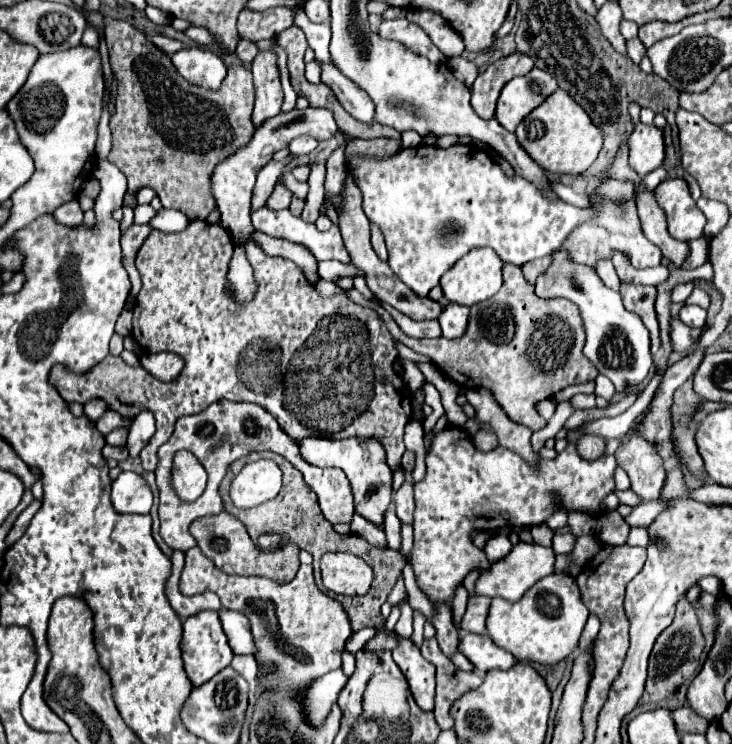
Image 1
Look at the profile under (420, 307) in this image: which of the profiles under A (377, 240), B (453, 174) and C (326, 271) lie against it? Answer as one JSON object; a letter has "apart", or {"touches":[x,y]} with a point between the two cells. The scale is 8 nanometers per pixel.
{"A":{"touches":[372,246]},"B":{"touches":[403,281]},"C":{"touches":[358,269]}}

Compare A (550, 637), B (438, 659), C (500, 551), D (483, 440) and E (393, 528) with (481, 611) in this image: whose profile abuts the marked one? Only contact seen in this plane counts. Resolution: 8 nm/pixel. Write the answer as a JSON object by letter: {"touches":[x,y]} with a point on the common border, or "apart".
{"A":{"touches":[487,615]},"B":"apart","C":"apart","D":"apart","E":"apart"}

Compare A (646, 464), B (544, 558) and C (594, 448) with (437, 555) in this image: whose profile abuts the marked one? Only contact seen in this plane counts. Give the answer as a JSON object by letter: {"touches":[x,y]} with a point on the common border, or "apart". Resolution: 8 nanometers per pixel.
{"A":{"touches":[616,460]},"B":{"touches":[487,570]},"C":{"touches":[583,456]}}

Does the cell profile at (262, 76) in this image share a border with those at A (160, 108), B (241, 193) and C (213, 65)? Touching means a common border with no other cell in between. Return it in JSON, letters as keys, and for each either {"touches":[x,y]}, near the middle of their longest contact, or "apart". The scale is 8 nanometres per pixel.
{"A":{"touches":[254,96]},"B":{"touches":[268,119]},"C":"apart"}

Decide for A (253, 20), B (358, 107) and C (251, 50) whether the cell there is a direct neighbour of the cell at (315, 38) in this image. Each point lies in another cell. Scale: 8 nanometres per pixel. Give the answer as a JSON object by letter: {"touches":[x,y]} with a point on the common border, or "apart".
{"A":{"touches":[294,16]},"B":{"touches":[325,61]},"C":"apart"}

